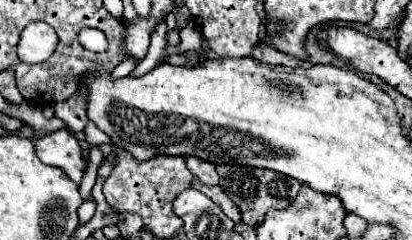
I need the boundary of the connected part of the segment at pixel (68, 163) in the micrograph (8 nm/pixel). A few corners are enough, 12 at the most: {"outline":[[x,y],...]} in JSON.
{"outline":[[69,130],[33,138],[43,164],[61,168],[75,184],[85,162]]}

